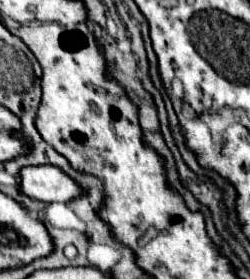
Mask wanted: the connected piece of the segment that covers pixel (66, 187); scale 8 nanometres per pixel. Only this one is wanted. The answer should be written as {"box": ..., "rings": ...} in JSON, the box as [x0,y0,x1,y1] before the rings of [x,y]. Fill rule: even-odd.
{"box":[18,165,82,203],"rings":[[[30,165],[20,169],[18,191],[30,199],[38,199],[44,203],[66,203],[82,195],[78,183],[52,165]]]}

